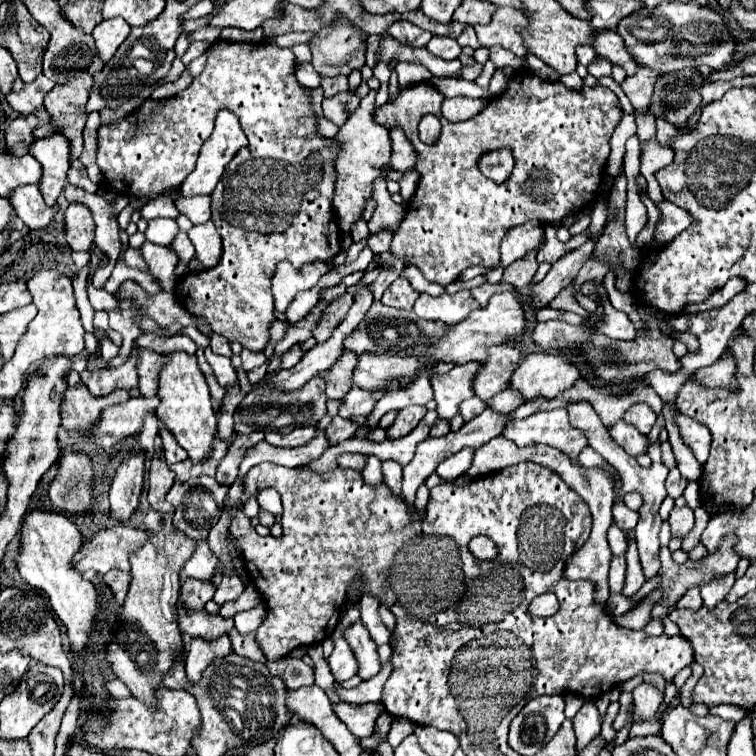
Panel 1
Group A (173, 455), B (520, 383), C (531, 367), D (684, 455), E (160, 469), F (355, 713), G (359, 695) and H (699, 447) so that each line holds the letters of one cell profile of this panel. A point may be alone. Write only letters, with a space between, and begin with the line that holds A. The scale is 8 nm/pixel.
A
B C
D
E
F
G
H

